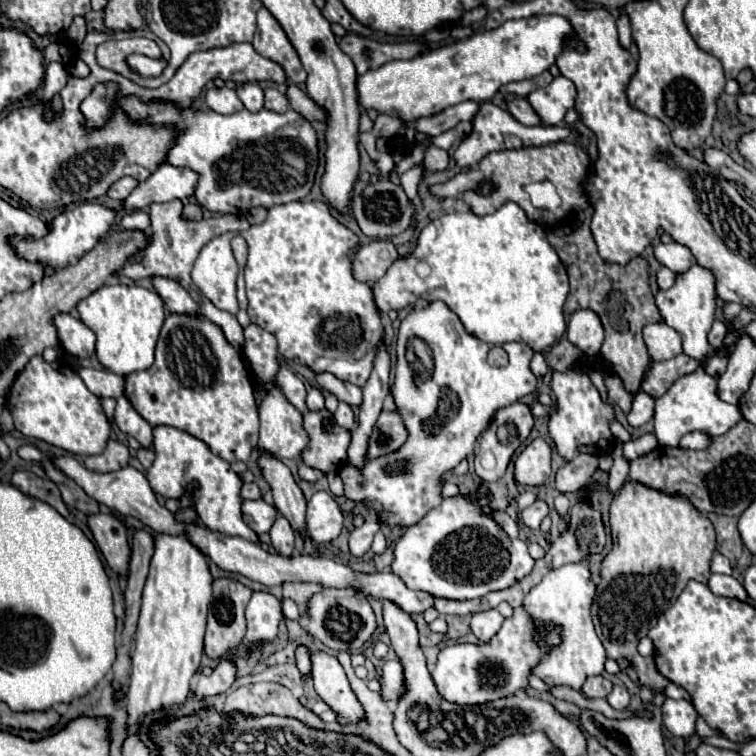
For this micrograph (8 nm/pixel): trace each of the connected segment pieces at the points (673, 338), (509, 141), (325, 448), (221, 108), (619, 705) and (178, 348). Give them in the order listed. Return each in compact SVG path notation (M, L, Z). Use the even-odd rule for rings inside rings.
M649 323L643 329L643 339L653 361L665 361L681 353L679 333L665 323Z
M483 103L477 117L473 119L473 129L471 133L459 143L459 147L453 153L453 159L459 167L469 169L475 167L487 153L491 151L499 151L499 149L523 149L523 147L541 147L541 145L549 145L555 141L565 141L569 137L569 127L567 125L535 125L535 127L527 127L519 121L515 121L505 109L499 109L493 103Z
M327 409L307 411L303 419L305 431L311 437L309 445L301 453L303 461L323 473L337 471L347 461L351 431L339 427Z
M229 87L209 89L205 95L205 103L209 109L215 109L217 113L235 113L235 111L243 109L243 103L239 101L237 93Z
M617 685L617 687L613 687L607 701L613 709L627 709L629 707L629 691L623 685Z
M167 315L155 347L153 365L149 371L125 377L125 397L153 427L177 427L207 443L213 455L229 463L247 461L257 447L257 405L241 355L225 339L223 331L203 315ZM169 359L177 359L179 379Z

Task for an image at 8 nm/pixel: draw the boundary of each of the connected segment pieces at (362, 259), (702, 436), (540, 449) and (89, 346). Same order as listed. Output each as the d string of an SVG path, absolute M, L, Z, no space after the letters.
M371 241L363 247L359 247L355 259L353 259L353 275L355 279L373 285L377 279L385 275L385 271L393 265L397 259L397 249L391 241Z
M693 431L693 433L687 433L681 437L679 447L683 447L683 449L705 449L709 443L711 443L711 437L707 433Z
M543 439L531 441L515 459L515 481L539 487L551 475L551 447Z
M59 313L53 317L53 325L57 327L59 343L67 353L79 361L87 361L95 353L95 333L79 317Z

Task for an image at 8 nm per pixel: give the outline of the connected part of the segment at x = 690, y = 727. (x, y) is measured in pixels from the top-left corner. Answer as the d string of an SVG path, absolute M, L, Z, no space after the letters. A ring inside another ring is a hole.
M665 699L661 705L661 717L663 725L679 737L691 737L695 733L695 721L697 721L697 711L689 701L675 701L675 699Z

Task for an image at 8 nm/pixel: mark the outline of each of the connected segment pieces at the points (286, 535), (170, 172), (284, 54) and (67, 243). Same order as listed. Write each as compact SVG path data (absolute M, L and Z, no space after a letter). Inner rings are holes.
M279 515L279 517L275 519L269 535L271 535L271 545L273 545L273 549L275 549L277 553L281 553L281 555L291 555L293 543L295 543L295 535L293 535L293 527L289 525L289 521L287 521L283 515Z
M159 165L157 171L141 181L129 197L123 201L127 209L145 209L151 203L163 203L173 199L189 199L195 189L195 173L191 169L175 169L173 165Z
M265 7L257 11L257 37L253 39L253 47L263 57L279 63L291 83L305 83L307 73L303 73L299 55L295 53L295 49L291 49L291 43L287 41L281 25Z
M85 201L73 209L67 209L63 213L59 213L49 225L47 225L47 235L41 239L33 239L33 237L19 237L19 235L11 235L7 237L9 247L23 259L27 261L37 261L45 267L53 267L53 269L63 269L67 265L73 265L79 261L79 257L83 257L83 253L91 251L109 231L109 227L113 225L117 213L101 203L91 203Z

